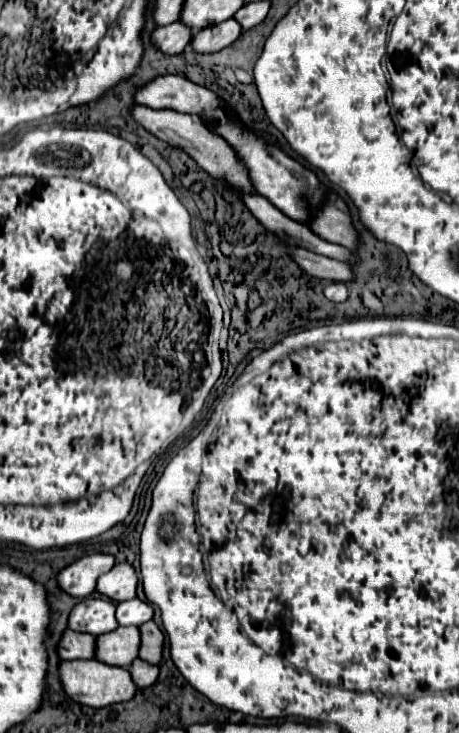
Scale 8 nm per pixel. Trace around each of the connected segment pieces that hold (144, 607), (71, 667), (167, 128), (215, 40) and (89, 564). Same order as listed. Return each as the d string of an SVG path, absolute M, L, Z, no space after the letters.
M131 599L125 603L117 603L117 623L119 625L143 625L153 617L153 607L141 599Z
M85 659L61 661L59 663L59 681L63 685L63 691L73 701L77 701L81 705L89 705L89 707L107 707L113 703L123 703L123 701L129 701L137 691L127 669L105 665L95 659L91 659L91 661L85 661Z
M133 103L129 107L129 115L135 123L139 123L143 129L147 129L157 139L169 143L171 147L183 149L187 155L191 155L197 161L197 165L201 169L205 169L211 177L225 179L225 181L229 181L229 185L233 185L233 187L237 187L245 193L251 193L251 191L255 193L255 189L251 189L251 183L247 179L247 171L237 161L237 155L233 153L233 149L221 137L217 137L215 133L207 133L207 129L201 125L201 121L197 121L195 115L191 117L187 113L179 113L179 111L173 111L173 109L149 109L149 107L139 105L139 103Z
M227 19L217 25L209 25L193 35L191 47L195 53L217 53L223 47L231 45L241 35L241 27L237 27L235 19Z
M95 553L87 555L71 565L67 565L57 575L57 585L61 591L69 593L71 597L87 597L95 591L95 581L99 575L109 571L115 565L115 559L111 555Z

